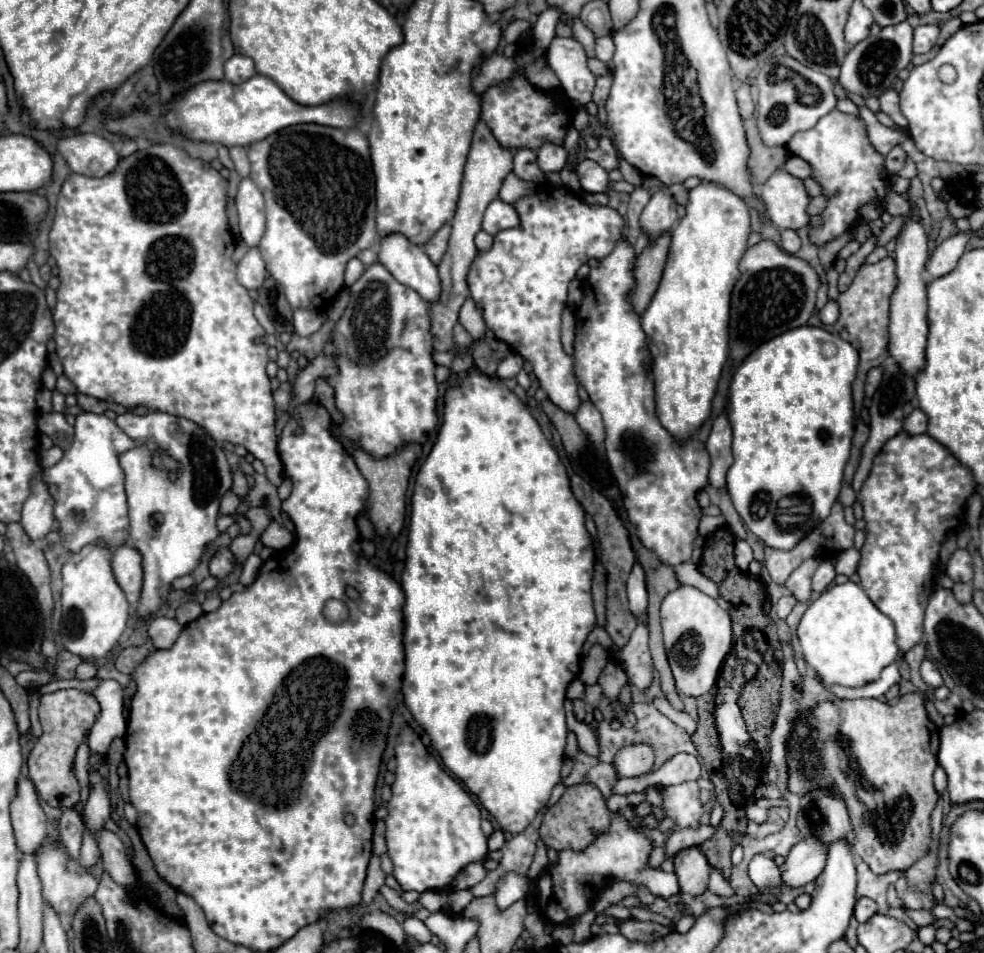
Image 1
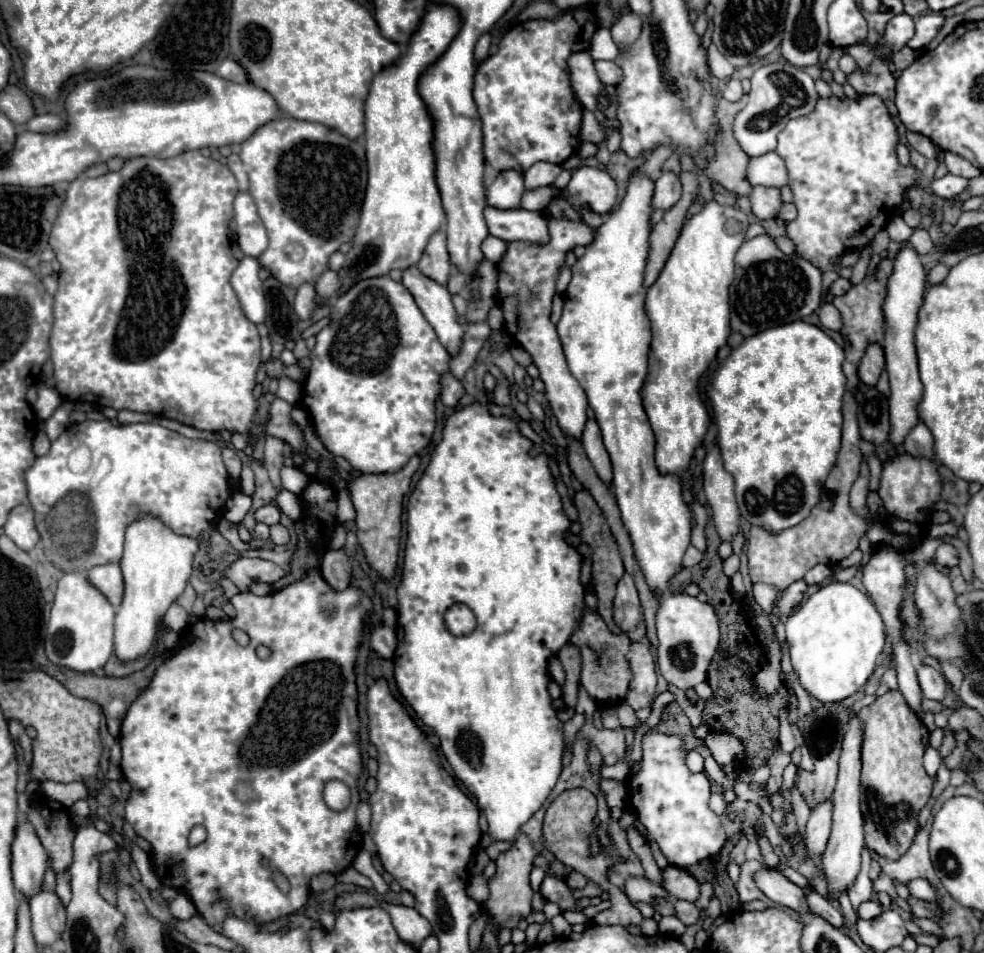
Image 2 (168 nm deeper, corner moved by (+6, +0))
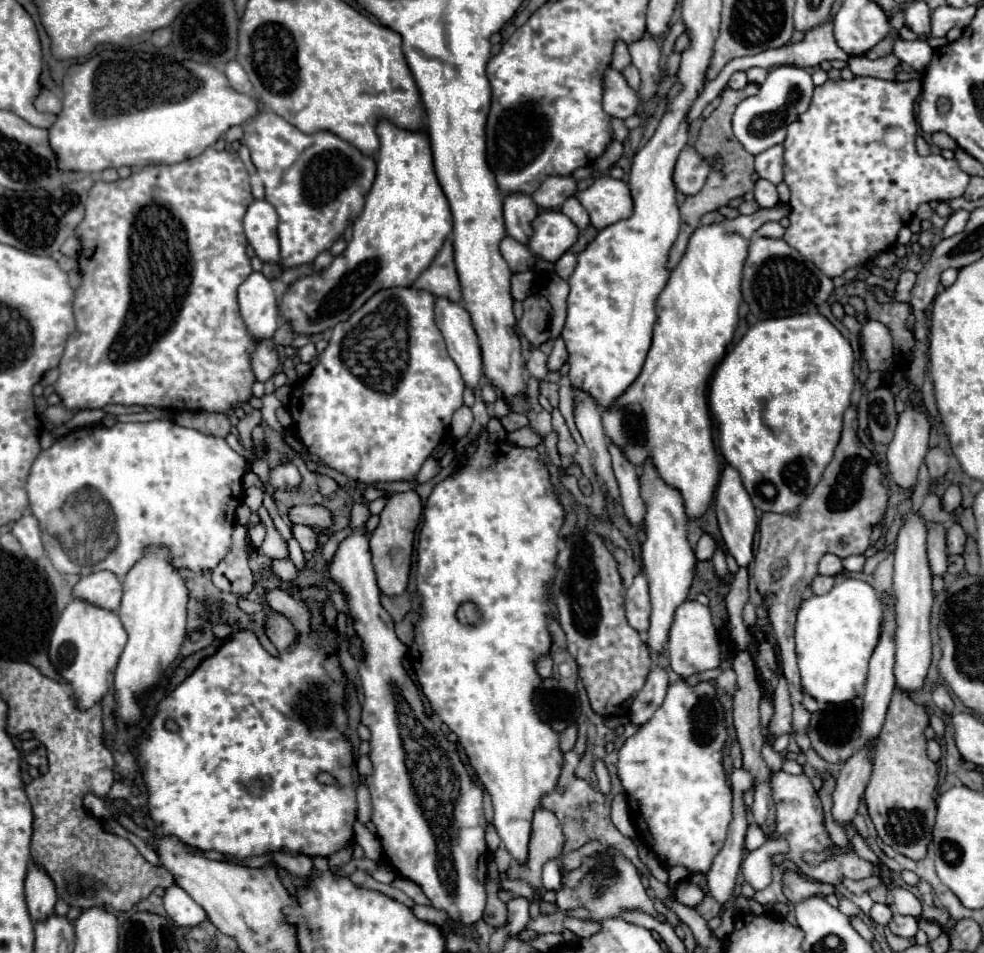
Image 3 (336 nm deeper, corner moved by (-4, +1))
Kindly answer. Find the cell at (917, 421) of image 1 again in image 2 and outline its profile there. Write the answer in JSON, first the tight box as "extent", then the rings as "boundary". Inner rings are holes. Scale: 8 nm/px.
{"extent":[903,422,933,458],"boundary":[[[923,422],[913,426],[913,430],[907,434],[907,438],[903,442],[903,448],[911,456],[933,458],[933,436],[931,436],[929,428]]]}

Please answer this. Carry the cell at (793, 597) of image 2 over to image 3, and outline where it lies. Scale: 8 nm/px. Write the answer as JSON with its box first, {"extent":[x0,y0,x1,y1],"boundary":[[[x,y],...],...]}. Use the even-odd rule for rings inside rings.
{"extent":[811,575,835,595],"boundary":[[[817,575],[817,577],[813,579],[813,583],[811,583],[811,589],[813,589],[815,595],[825,595],[825,593],[829,593],[829,591],[833,589],[833,585],[835,585],[835,577]]]}

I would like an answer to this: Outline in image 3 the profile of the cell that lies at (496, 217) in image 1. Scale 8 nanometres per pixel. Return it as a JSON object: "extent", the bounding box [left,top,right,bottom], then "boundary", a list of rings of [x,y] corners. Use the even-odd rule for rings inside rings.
{"extent":[529,211,579,263],"boundary":[[[543,211],[533,221],[533,237],[529,239],[529,249],[541,255],[545,261],[555,263],[579,235],[577,225],[561,211]]]}

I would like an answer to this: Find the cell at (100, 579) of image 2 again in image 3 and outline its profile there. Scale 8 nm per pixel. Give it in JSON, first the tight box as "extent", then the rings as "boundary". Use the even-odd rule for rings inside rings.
{"extent":[73,571,123,611],"boundary":[[[99,571],[87,577],[81,577],[79,583],[73,587],[73,599],[89,601],[101,609],[117,611],[123,595],[121,579],[109,571]]]}

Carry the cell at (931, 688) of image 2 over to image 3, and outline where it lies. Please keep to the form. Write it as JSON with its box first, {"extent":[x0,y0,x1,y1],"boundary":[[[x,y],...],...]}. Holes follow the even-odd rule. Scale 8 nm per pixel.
{"extent":[933,685,953,715],"boundary":[[[939,685],[939,687],[933,689],[933,701],[935,701],[935,705],[937,705],[943,713],[947,713],[947,715],[953,713],[953,699],[951,699],[949,691],[947,691],[943,685]]]}

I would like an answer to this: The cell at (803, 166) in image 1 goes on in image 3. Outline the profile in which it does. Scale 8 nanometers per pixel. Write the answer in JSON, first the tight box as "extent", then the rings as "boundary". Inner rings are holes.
{"extent":[755,145,783,183],"boundary":[[[773,145],[755,157],[755,171],[771,183],[783,181],[783,145]]]}

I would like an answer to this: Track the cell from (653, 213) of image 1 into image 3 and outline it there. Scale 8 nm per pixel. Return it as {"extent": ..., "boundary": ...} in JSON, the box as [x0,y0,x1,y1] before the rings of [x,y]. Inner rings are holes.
{"extent":[675,147,711,195],"boundary":[[[685,147],[675,165],[675,187],[685,195],[695,195],[707,181],[711,165],[705,157],[701,157],[695,147]]]}

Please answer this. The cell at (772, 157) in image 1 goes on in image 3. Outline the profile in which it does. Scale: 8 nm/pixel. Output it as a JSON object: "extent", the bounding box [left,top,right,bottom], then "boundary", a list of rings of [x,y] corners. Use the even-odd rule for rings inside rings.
{"extent":[667,83,759,269],"boundary":[[[747,83],[747,87],[745,87],[745,89],[739,89],[739,91],[727,87],[727,89],[721,93],[721,105],[719,105],[719,107],[703,121],[703,125],[701,125],[699,137],[697,137],[697,141],[695,141],[695,149],[697,149],[703,157],[707,157],[707,159],[713,159],[713,157],[719,155],[721,161],[723,161],[723,169],[721,169],[719,173],[711,171],[711,173],[709,173],[709,179],[707,179],[707,183],[705,183],[705,187],[703,187],[697,195],[689,195],[689,197],[683,201],[683,205],[679,207],[679,211],[681,211],[681,231],[679,231],[677,241],[675,241],[673,247],[671,247],[671,253],[669,253],[669,265],[667,265],[669,269],[673,269],[673,267],[681,261],[681,257],[683,257],[683,253],[685,253],[685,249],[687,249],[687,241],[689,241],[689,237],[693,235],[693,231],[699,227],[699,219],[701,219],[705,213],[715,211],[715,209],[727,205],[727,203],[729,203],[731,199],[735,199],[735,197],[743,197],[747,191],[753,191],[753,185],[755,185],[755,183],[751,181],[751,173],[755,171],[755,169],[753,169],[753,155],[747,153],[747,151],[743,149],[743,145],[735,139],[733,129],[731,129],[731,117],[733,117],[735,107],[737,107],[745,97],[755,95],[757,89],[759,89],[759,85],[755,85],[755,83]]]}

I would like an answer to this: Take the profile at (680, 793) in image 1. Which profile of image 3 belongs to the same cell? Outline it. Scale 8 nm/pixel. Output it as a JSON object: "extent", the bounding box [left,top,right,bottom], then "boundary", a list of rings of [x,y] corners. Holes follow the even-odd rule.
{"extent":[617,679,731,873],"boundary":[[[679,679],[677,683],[671,683],[667,689],[667,697],[665,701],[659,705],[659,709],[655,711],[655,715],[637,729],[637,733],[633,737],[629,737],[623,747],[619,749],[619,759],[617,759],[617,775],[621,779],[621,787],[625,791],[627,803],[629,803],[629,815],[637,827],[637,837],[641,837],[643,845],[647,849],[651,849],[659,861],[665,867],[675,867],[675,865],[683,865],[687,867],[691,873],[707,873],[715,855],[721,851],[723,843],[725,843],[725,835],[727,835],[727,825],[731,823],[731,787],[727,783],[727,773],[723,769],[723,747],[727,741],[727,725],[725,725],[725,711],[723,705],[717,699],[717,689],[711,681],[699,681],[697,685],[689,685],[685,679]]]}

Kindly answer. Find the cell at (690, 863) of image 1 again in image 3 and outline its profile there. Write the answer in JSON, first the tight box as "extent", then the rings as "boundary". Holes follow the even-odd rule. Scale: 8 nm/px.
{"extent":[675,881,705,907],"boundary":[[[681,881],[681,883],[675,887],[675,899],[677,899],[679,903],[687,905],[687,907],[695,907],[703,897],[705,897],[705,893],[703,893],[697,885],[693,885],[693,883],[689,883],[689,881]]]}

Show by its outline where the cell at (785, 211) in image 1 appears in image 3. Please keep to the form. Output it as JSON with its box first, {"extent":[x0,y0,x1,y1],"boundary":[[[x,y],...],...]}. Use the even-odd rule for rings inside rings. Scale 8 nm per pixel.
{"extent":[755,179,779,207],"boundary":[[[759,179],[755,183],[755,201],[759,203],[759,207],[775,207],[779,203],[775,185],[769,183],[767,179]]]}

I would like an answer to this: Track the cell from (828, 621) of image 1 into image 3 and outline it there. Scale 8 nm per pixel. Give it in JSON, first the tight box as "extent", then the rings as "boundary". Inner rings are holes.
{"extent":[795,579,883,703],"boundary":[[[859,579],[837,583],[827,595],[805,599],[797,613],[795,643],[803,691],[821,703],[845,703],[865,689],[869,657],[879,641],[883,603],[875,589]]]}

